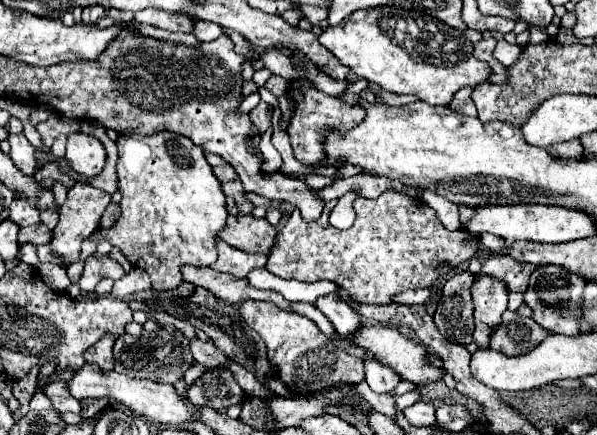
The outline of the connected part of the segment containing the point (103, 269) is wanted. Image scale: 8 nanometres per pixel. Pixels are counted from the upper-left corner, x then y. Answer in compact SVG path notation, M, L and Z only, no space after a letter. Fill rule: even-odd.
M94 254L88 256L84 260L84 272L82 272L82 278L78 282L80 288L92 292L96 288L96 284L104 278L120 280L120 278L124 278L124 268L114 258L110 258L108 254L100 256L100 258L96 258Z

